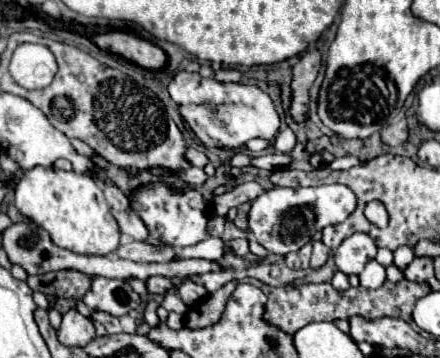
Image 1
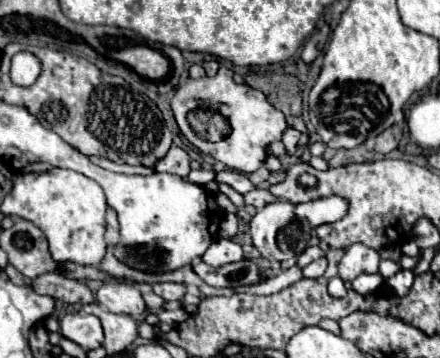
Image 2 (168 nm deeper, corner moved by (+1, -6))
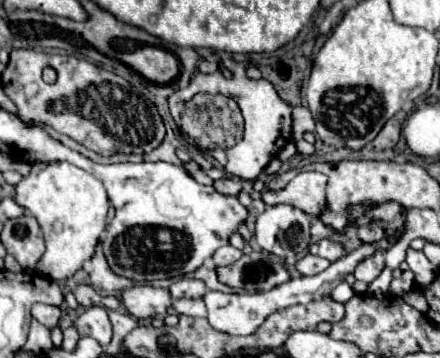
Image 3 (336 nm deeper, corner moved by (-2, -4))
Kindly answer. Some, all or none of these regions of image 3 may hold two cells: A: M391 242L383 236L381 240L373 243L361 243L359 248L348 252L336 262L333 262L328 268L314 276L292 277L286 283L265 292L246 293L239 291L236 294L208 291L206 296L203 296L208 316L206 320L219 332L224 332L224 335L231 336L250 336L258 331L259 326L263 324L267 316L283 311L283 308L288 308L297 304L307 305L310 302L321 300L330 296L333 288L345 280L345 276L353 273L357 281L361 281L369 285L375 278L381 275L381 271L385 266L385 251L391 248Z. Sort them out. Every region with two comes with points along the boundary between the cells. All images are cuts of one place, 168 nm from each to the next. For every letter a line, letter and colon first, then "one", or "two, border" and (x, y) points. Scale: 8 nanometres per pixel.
A: two, border (384, 251), (377, 250), (372, 255), (364, 258), (354, 268), (353, 272)

